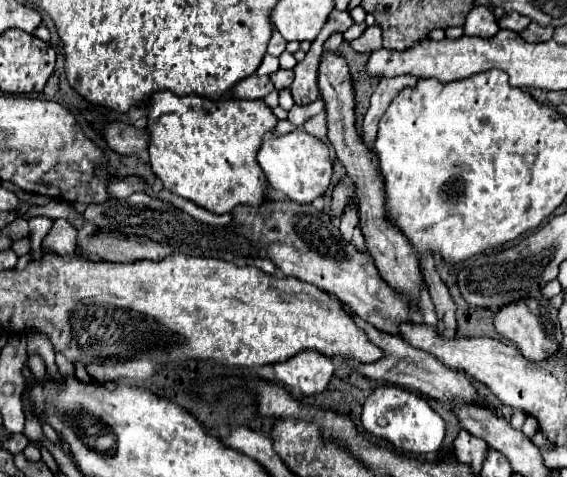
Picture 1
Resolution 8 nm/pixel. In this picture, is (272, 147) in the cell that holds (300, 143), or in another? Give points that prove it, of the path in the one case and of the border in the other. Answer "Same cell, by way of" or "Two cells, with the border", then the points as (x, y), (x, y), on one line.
Same cell, by way of (286, 142)

